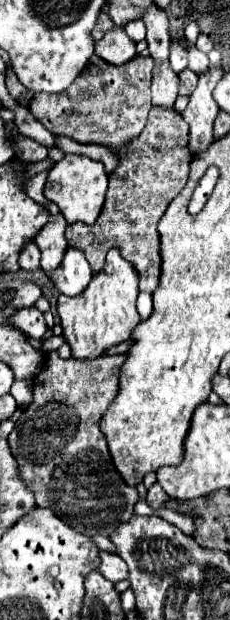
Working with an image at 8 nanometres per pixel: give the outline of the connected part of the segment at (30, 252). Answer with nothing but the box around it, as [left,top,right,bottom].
[18,239,40,269]

